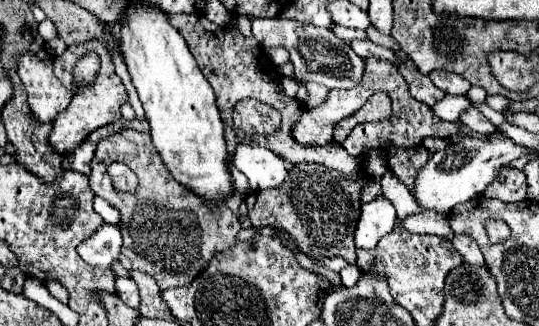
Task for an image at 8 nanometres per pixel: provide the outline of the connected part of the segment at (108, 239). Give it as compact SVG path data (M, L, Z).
M103 223L77 247L81 259L91 267L109 267L121 253L121 233L117 225Z

